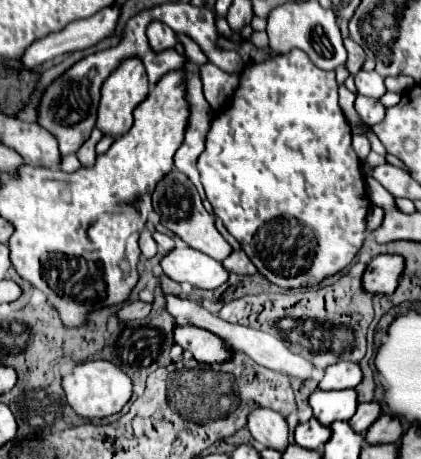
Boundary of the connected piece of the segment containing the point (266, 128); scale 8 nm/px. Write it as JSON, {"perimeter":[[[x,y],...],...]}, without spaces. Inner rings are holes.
{"perimeter":[[[292,49],[292,53],[276,55],[272,59],[262,61],[262,63],[244,65],[244,69],[240,73],[240,83],[238,83],[238,87],[236,87],[236,91],[230,99],[230,105],[214,115],[208,137],[206,137],[206,149],[198,159],[198,169],[200,169],[200,175],[202,175],[202,185],[204,185],[204,191],[206,191],[206,199],[212,203],[214,213],[224,221],[228,233],[234,239],[238,239],[238,243],[242,245],[242,249],[246,251],[250,261],[258,267],[258,271],[270,283],[280,285],[280,287],[310,287],[310,285],[316,285],[324,277],[334,275],[334,273],[342,271],[346,265],[350,265],[350,261],[360,251],[362,241],[364,241],[366,215],[368,215],[368,209],[370,209],[370,201],[368,201],[368,195],[366,195],[360,161],[358,161],[358,155],[354,153],[354,149],[350,147],[350,139],[352,139],[350,125],[348,125],[342,109],[338,107],[336,73],[334,71],[324,71],[324,69],[312,65],[310,57],[306,53],[300,53],[300,49]],[[294,223],[298,223],[304,229],[302,231],[292,231]]]}

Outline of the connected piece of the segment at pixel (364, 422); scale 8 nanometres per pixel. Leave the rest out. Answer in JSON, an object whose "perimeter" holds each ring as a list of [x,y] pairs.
{"perimeter":[[[360,403],[354,417],[348,421],[358,433],[366,433],[366,429],[380,417],[382,407],[378,403]]]}

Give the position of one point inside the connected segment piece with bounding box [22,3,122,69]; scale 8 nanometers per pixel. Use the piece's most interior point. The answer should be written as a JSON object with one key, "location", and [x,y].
{"location":[87,32]}

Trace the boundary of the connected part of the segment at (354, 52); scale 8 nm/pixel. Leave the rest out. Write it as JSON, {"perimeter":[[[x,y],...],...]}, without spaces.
{"perimeter":[[[346,37],[346,39],[344,39],[344,47],[346,47],[346,51],[348,51],[348,61],[346,61],[344,65],[346,65],[346,69],[348,69],[352,75],[356,75],[356,73],[360,71],[362,63],[364,63],[366,55],[364,55],[362,47],[360,47],[360,45],[356,45],[350,37]]]}

